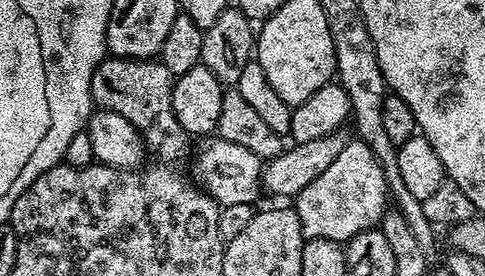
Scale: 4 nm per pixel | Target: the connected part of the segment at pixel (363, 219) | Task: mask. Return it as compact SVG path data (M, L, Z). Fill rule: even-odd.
M347 142L346 147L340 149L340 157L298 194L292 206L300 217L306 239L327 239L345 244L362 231L375 230L388 210L388 192L380 161L366 143Z

